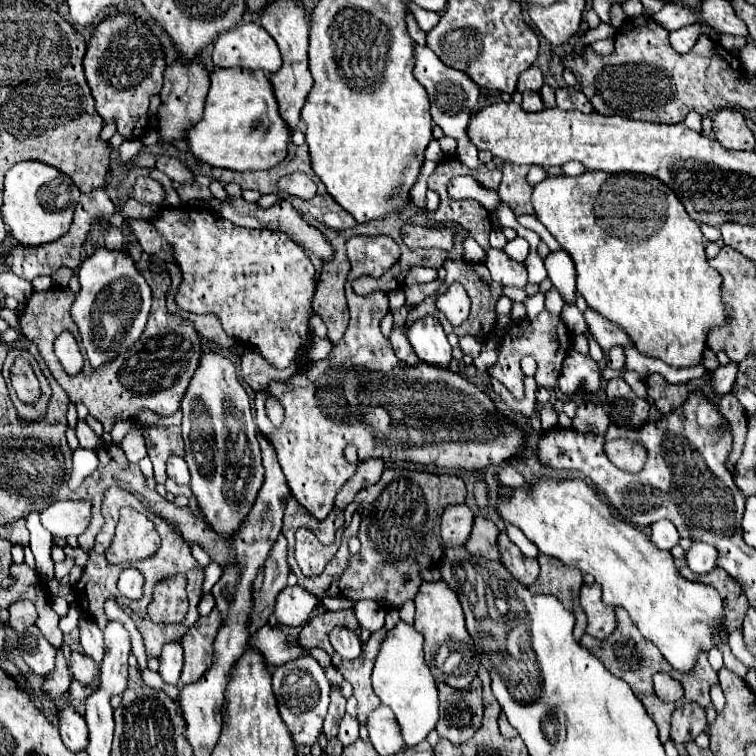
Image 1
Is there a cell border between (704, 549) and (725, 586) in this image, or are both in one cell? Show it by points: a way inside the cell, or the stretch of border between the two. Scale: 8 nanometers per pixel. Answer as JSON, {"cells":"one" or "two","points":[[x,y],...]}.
{"cells":"two","points":[[685,561],[687,563],[687,566],[694,573],[700,575],[711,573],[712,571],[714,571],[714,569],[717,569],[717,567]]}

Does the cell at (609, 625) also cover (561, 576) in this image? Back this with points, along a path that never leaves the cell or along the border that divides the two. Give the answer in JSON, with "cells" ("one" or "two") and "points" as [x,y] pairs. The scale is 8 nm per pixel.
{"cells":"two","points":[[585,580],[583,582],[582,588],[580,589],[580,603],[587,617],[587,629],[585,634]]}

